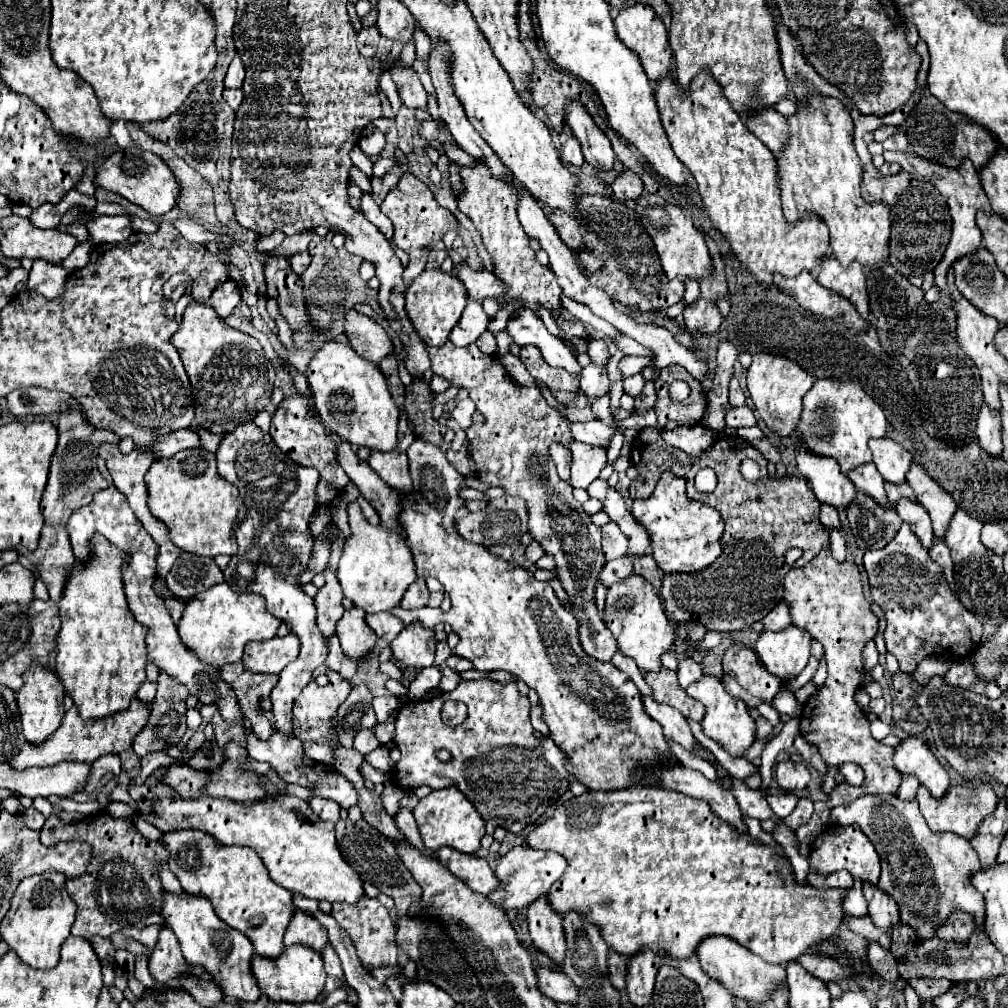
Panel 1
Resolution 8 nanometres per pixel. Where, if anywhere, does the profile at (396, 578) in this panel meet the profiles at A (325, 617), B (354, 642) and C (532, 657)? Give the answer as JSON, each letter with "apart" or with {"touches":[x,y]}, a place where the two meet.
{"A":{"touches":[339,583]},"B":{"touches":[361,609]},"C":{"touches":[411,554]}}

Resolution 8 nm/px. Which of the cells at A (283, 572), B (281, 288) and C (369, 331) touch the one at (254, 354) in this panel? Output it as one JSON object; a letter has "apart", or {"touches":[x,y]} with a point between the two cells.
{"A":{"touches":[237,425]},"B":"apart","C":"apart"}

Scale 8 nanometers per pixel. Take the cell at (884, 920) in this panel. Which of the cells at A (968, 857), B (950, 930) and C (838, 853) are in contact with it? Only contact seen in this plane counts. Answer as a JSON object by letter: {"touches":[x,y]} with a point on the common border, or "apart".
{"A":{"touches":[891,898]},"B":"apart","C":{"touches":[870,883]}}

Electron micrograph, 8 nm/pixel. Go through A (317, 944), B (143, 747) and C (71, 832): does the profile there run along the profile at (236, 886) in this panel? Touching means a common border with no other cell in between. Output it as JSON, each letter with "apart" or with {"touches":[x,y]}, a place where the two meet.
{"A":{"touches":[286,928]},"B":"apart","C":{"touches":[166,849]}}

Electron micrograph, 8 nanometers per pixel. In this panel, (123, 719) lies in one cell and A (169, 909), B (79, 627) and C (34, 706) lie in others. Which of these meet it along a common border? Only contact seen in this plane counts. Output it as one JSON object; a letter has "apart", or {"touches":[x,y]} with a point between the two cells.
{"A":"apart","B":{"touches":[102,717]},"C":{"touches":[50,734]}}

